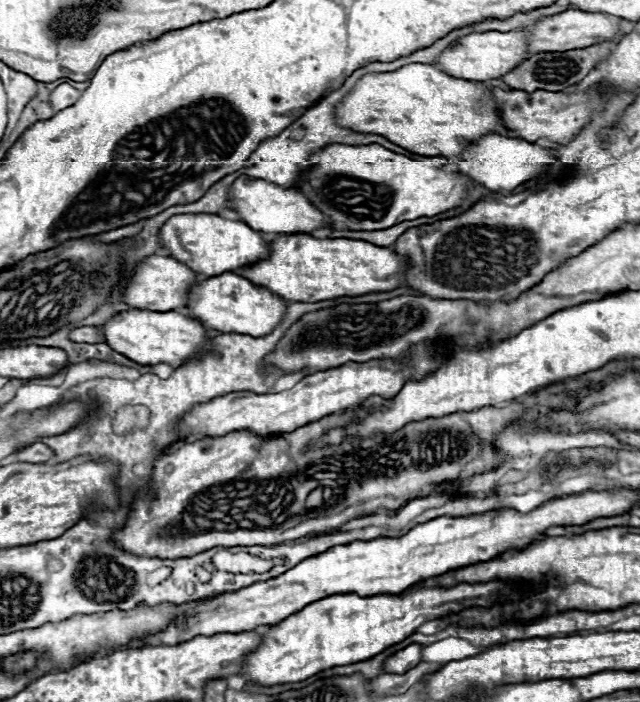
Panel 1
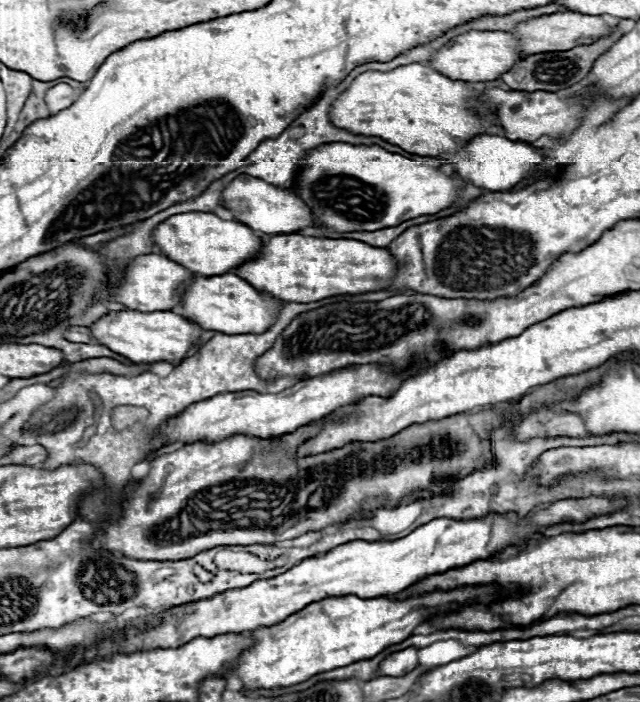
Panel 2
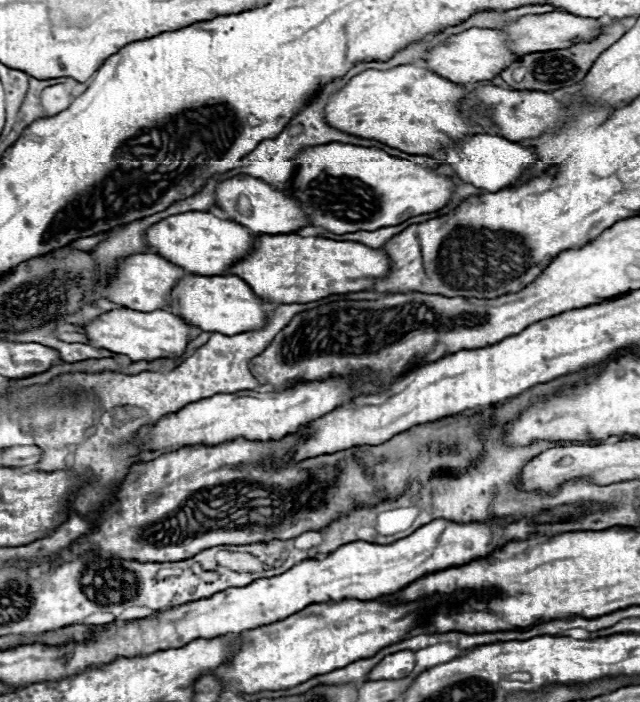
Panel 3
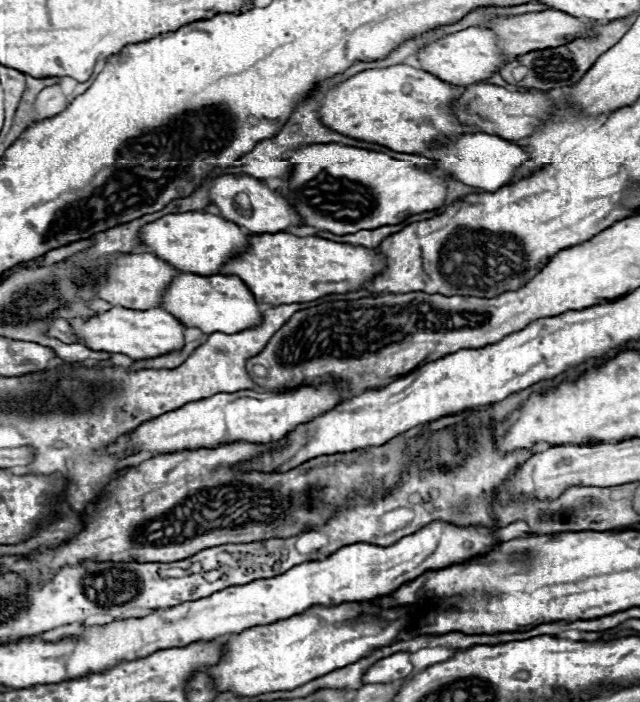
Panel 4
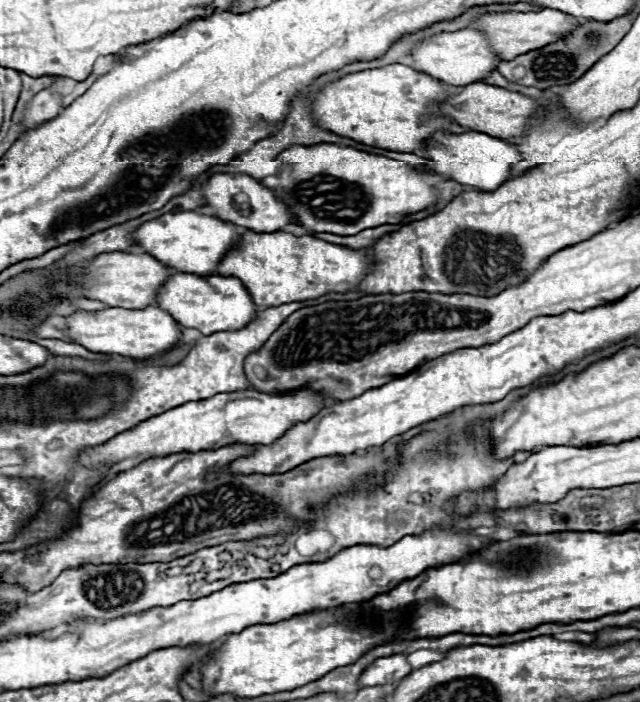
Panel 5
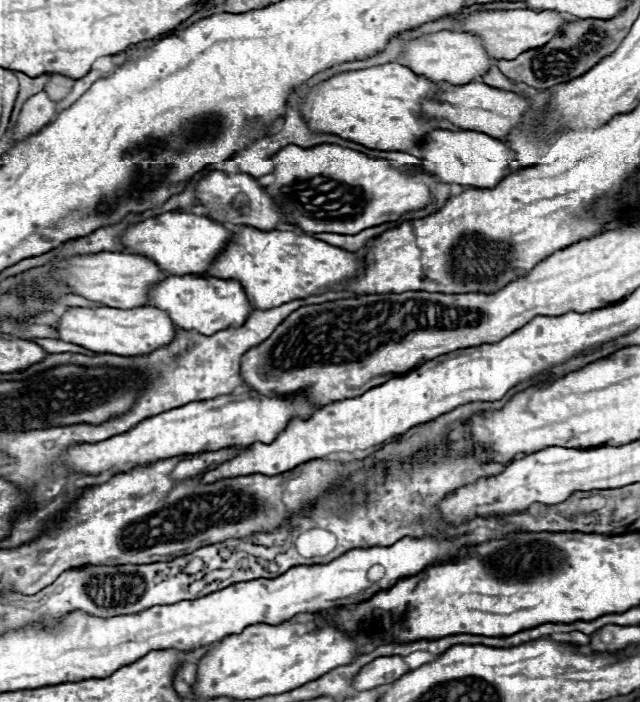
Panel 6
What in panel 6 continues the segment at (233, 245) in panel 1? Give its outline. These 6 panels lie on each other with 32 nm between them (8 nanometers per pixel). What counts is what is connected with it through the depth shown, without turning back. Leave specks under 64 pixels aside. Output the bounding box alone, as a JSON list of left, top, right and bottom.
[120,212,230,274]

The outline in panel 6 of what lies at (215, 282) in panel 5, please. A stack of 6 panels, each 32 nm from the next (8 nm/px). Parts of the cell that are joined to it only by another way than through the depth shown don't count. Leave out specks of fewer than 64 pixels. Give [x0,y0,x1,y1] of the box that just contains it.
[148,274,252,336]

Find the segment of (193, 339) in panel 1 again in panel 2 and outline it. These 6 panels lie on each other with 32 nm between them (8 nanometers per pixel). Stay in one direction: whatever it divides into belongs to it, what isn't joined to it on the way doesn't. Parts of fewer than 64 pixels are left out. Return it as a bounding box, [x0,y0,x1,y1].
[90,310,202,366]

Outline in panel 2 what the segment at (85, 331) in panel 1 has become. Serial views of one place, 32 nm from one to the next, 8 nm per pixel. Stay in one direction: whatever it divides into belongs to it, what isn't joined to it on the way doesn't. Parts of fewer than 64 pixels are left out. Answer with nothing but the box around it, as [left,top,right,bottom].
[68,326,94,342]

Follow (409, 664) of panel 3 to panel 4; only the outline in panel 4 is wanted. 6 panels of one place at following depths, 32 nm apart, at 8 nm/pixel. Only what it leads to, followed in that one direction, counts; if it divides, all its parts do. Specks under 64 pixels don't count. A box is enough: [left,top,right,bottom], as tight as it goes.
[362,652,412,684]

